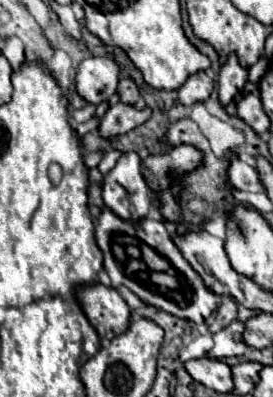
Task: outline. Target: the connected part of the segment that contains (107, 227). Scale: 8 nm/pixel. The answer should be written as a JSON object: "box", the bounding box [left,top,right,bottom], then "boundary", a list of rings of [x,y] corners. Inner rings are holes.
{"box":[95,208,219,324],"boundary":[[[105,208],[99,216],[97,226],[95,226],[95,236],[97,236],[97,246],[101,248],[101,252],[105,256],[105,270],[111,278],[113,288],[125,286],[145,304],[161,308],[163,312],[177,316],[177,318],[183,318],[183,320],[189,320],[193,324],[203,324],[211,316],[211,312],[217,308],[219,296],[213,294],[205,286],[201,276],[183,258],[181,250],[175,246],[175,242],[169,236],[167,226],[163,222],[145,218],[145,220],[139,220],[139,226],[131,226],[131,222],[117,218],[115,214],[111,214],[111,210]],[[143,244],[149,246],[161,258],[161,264],[165,262],[165,266],[169,266],[171,272],[167,272],[167,274],[175,276],[175,284],[167,286],[167,284],[155,282],[157,278],[153,278],[153,268],[145,262],[145,258],[141,254]]]}

